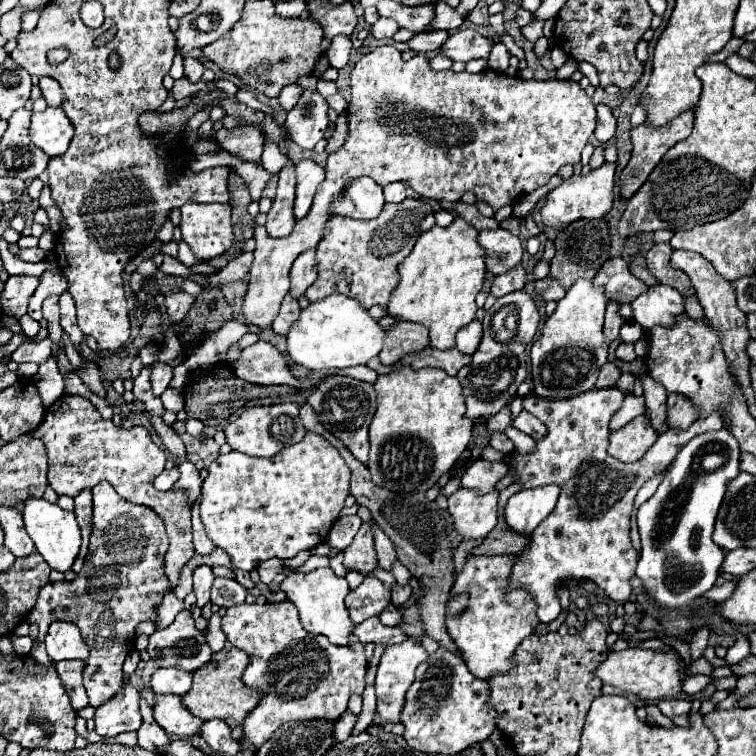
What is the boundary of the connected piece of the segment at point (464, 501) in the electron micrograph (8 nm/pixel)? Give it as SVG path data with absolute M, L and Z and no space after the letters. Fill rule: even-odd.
M460 487L448 497L448 513L452 515L452 533L460 539L482 539L498 521L498 491L478 495Z

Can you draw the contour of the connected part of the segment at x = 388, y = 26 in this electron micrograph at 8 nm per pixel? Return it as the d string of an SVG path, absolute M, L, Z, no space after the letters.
M378 19L376 23L372 23L372 29L370 29L370 33L372 33L372 37L376 37L376 39L390 39L394 33L396 33L396 29L398 29L398 25L392 21L392 19Z

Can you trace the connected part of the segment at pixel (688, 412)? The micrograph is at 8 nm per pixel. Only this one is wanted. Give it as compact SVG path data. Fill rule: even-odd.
M670 393L668 401L666 401L668 429L684 431L692 425L692 421L696 421L696 409L692 409L692 405L688 405L688 401L684 401L684 397L676 397L676 393Z

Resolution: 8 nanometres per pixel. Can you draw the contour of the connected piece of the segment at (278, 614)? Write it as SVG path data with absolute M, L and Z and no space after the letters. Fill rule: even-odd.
M290 601L234 605L222 617L222 629L228 641L250 657L242 673L242 683L260 695L260 703L244 719L244 735L240 741L244 749L260 749L288 721L336 721L346 711L350 695L364 693L364 645L352 639L350 645L338 647L324 635L306 633Z

